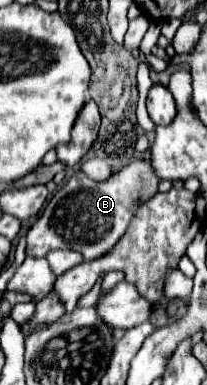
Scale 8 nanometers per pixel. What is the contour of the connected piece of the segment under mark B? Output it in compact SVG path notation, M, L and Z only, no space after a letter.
M147 160L129 162L115 178L107 182L95 182L83 172L75 172L47 202L37 222L27 232L27 256L47 256L57 248L69 248L83 254L83 260L95 260L111 250L111 246L123 236L131 214L131 202L147 202L157 192L159 178Z

